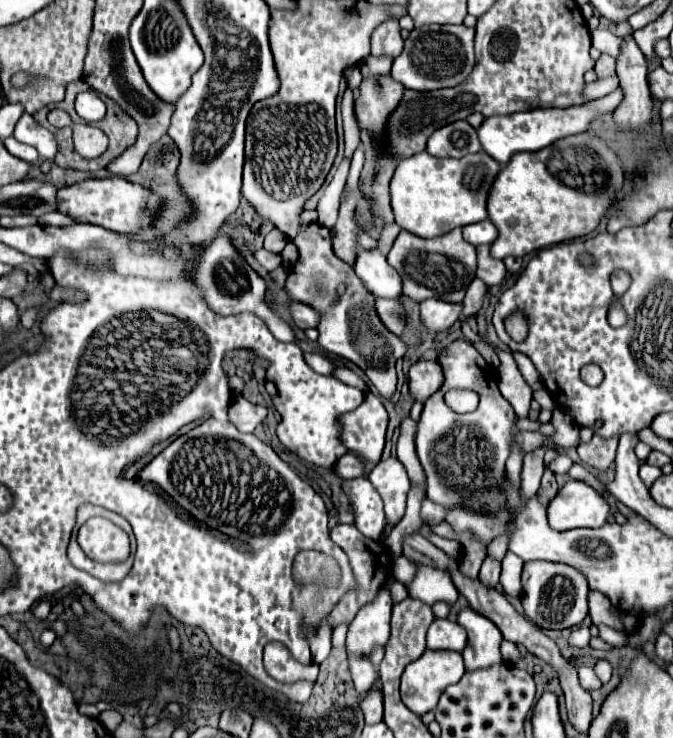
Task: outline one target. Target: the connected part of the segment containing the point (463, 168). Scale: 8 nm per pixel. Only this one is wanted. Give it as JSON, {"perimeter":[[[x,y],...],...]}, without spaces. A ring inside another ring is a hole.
{"perimeter":[[[426,151],[408,157],[408,161],[402,161],[396,167],[390,181],[396,223],[420,237],[436,237],[452,231],[454,227],[488,219],[486,201],[500,169],[502,165],[484,151],[462,159],[434,157]]]}

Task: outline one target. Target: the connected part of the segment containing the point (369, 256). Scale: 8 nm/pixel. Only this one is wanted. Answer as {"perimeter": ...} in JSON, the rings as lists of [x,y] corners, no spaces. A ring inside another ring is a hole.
{"perimeter":[[[358,251],[354,271],[368,289],[370,295],[384,299],[398,299],[402,295],[402,279],[394,267],[388,265],[386,257],[378,251]]]}

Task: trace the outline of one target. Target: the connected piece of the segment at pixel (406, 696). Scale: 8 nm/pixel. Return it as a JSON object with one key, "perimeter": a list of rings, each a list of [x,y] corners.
{"perimeter":[[[426,651],[420,659],[410,663],[402,675],[402,685],[400,685],[402,701],[416,715],[424,715],[428,711],[434,711],[444,689],[448,685],[458,683],[462,679],[462,675],[464,675],[462,653],[458,653],[458,651]]]}

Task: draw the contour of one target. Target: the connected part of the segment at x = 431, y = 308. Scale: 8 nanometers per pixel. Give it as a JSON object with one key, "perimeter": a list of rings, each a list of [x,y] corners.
{"perimeter":[[[422,301],[420,317],[424,327],[432,331],[446,331],[462,317],[462,303],[446,303],[446,301]]]}

